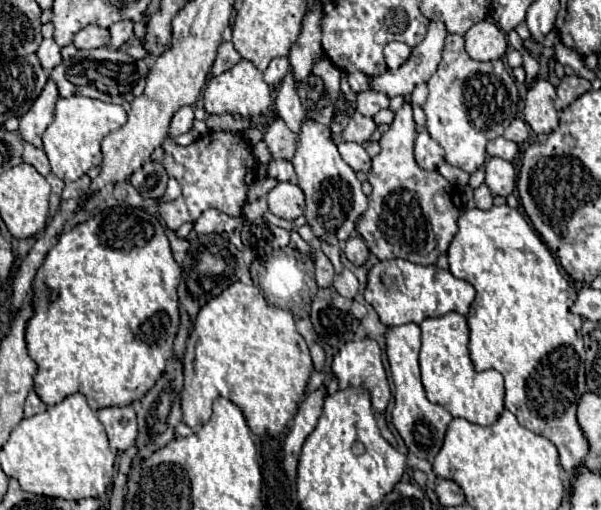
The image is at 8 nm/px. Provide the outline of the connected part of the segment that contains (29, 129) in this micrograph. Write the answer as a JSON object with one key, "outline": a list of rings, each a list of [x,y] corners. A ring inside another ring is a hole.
{"outline":[[[49,78],[47,84],[45,84],[45,88],[43,88],[43,92],[35,100],[35,104],[29,108],[29,112],[25,112],[21,116],[19,132],[33,146],[39,146],[41,148],[41,136],[47,130],[47,126],[53,122],[53,110],[55,110],[55,102],[57,100],[59,100],[57,86]]]}

